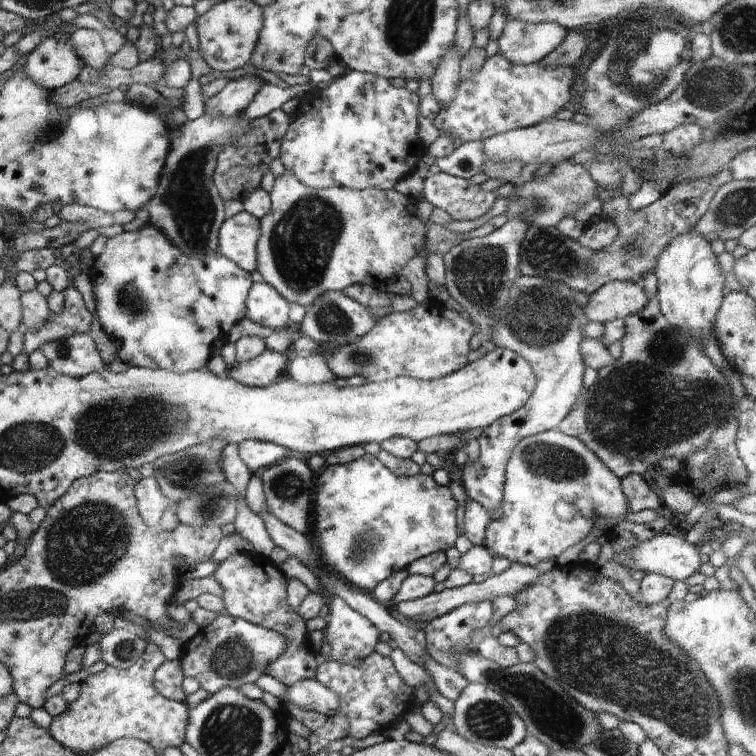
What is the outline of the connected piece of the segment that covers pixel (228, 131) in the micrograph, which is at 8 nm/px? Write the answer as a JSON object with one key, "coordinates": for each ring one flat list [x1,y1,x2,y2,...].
{"coordinates":[[203,113,193,121,186,121,180,126,173,126,169,133,169,153,159,176,156,194,145,204,149,212,148,223,163,232,167,239,175,244,185,255,189,254,201,259,208,253,219,250,219,228,226,220,224,217,224,201,213,183,213,172,217,163,217,156,223,146,240,131,247,129,249,123,238,123,237,116,229,119,217,119,211,114]]}

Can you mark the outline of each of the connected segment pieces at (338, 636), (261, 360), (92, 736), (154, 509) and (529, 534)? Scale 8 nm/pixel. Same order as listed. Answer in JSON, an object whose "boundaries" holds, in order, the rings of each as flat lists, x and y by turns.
{"boundaries":[[[338,595,331,596,328,606,325,642,332,646,333,660,350,665,374,652,381,634,376,626]],[[266,349,260,356,246,361,245,363,235,363,228,369,228,377,240,381,240,384,245,384,251,387,265,387,271,385,276,380,280,379,280,375,285,375,289,356,291,353,277,353]],[[148,643,145,648,144,658,129,666,126,670,107,666,102,671,89,675,81,683,78,698,71,702,60,716,53,718,48,730,50,736,75,753,96,752,110,744,114,739,122,737,130,737,147,742,158,752,161,752,166,747,179,748,185,741,185,730,186,726,188,726,190,706,187,703,166,698,156,690,153,683,155,672,164,661,165,656,162,654,159,646,154,643]],[[146,477,136,482,135,495,140,516,152,526,160,525,167,498,162,494,155,477]],[[558,429,530,435,514,447,505,468,505,483,501,502,501,519,491,520,485,536,486,546,494,557,508,558,510,562,536,566,558,558,570,546,582,542,601,519,616,523,624,520,630,511,619,479,585,444]]]}

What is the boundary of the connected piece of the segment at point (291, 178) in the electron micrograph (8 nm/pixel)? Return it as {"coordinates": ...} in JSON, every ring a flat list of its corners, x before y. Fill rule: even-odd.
{"coordinates":[[286,170,278,178,275,178,269,195,271,198,270,212,259,220,261,233,257,242,257,270,262,274,263,282,273,286,282,295,282,298,289,302,290,307,294,304,300,304,300,306,308,308,326,291,342,291,346,286,354,286,354,284,371,284,376,287,384,287,389,279,400,276,401,270,408,264,408,261,412,260,412,257,418,256,425,246,426,227,416,213,417,204,415,198,404,196,396,189,388,189,387,191,377,188,357,191,348,187,315,189,302,184,296,178,296,175]]}

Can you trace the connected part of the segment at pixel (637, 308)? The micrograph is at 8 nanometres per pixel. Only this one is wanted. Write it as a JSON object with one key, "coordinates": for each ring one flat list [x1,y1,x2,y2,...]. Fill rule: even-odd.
{"coordinates":[[609,281,589,296,582,310,586,320,604,325,640,312,648,301,640,281]]}

